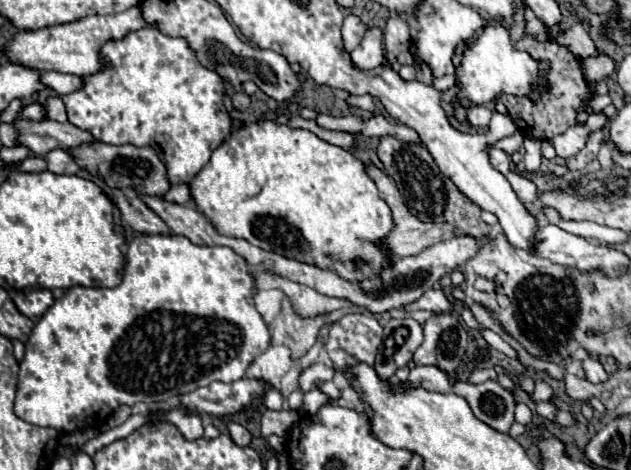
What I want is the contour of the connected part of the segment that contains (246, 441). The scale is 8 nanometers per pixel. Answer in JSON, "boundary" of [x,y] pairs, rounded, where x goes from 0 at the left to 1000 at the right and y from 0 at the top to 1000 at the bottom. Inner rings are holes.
{"boundary":[[[365,900],[365,904],[361,904],[361,917],[365,917],[365,930],[368,930],[368,938],[371,938],[374,947],[380,947],[380,951],[393,951],[393,947],[396,947],[399,926],[396,926],[396,917],[393,917],[390,909],[384,909],[384,904],[377,904],[377,900]]]}

